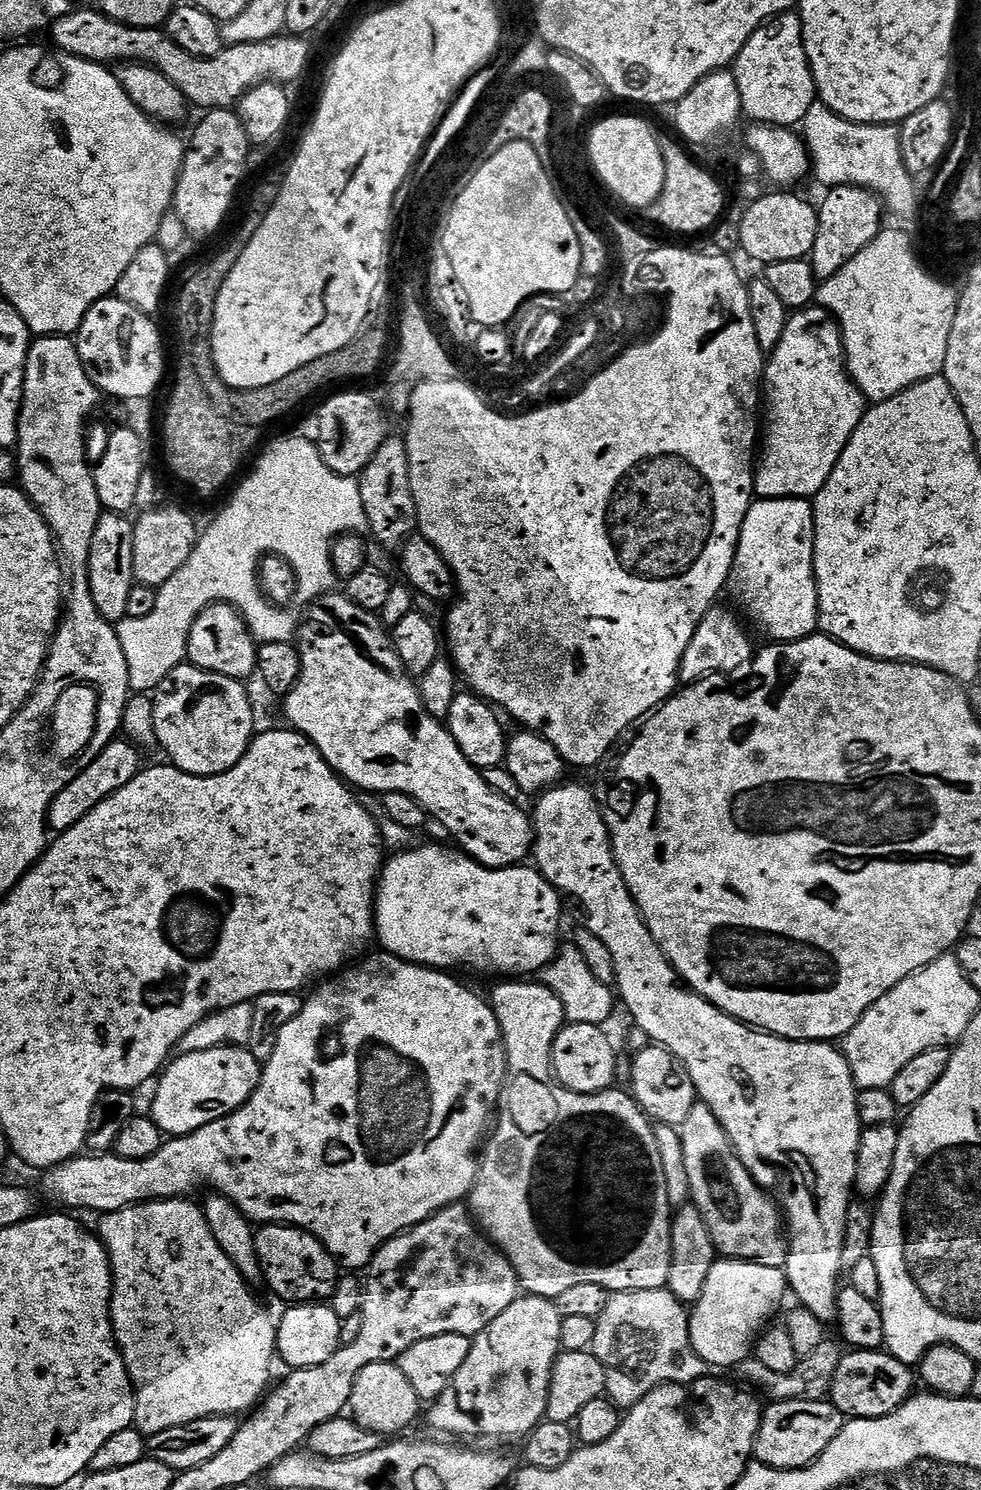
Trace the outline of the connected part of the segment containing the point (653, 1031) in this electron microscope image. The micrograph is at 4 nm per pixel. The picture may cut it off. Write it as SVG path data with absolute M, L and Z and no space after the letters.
M561 782L555 788L548 789L547 792L541 792L536 804L536 816L534 812L534 861L535 867L540 875L545 876L552 883L552 887L560 893L561 897L568 898L573 896L576 899L578 907L584 911L583 927L587 928L591 934L597 936L606 944L610 954L613 956L613 966L616 971L615 987L618 989L619 999L622 1004L628 1007L628 1012L632 1015L631 1023L635 1027L642 1029L647 1034L649 1041L653 1045L665 1048L667 1052L672 1052L686 1066L686 1074L690 1074L690 1082L694 1082L696 1094L699 1103L705 1104L718 1118L722 1130L730 1138L738 1158L746 1166L746 1170L756 1179L757 1184L769 1194L774 1194L782 1209L783 1219L786 1221L786 1232L790 1237L788 1242L788 1260L786 1265L786 1275L788 1277L788 1286L791 1295L797 1296L799 1307L810 1310L814 1318L825 1322L832 1322L836 1319L836 1297L840 1295L842 1281L840 1275L845 1271L842 1266L842 1246L844 1245L844 1235L846 1234L846 1214L849 1204L854 1200L854 1185L856 1182L856 1163L858 1162L858 1150L860 1149L860 1134L862 1125L860 1115L858 1114L858 1102L856 1093L858 1091L854 1078L850 1074L850 1066L844 1058L844 1053L835 1043L825 1042L823 1040L787 1040L781 1036L773 1036L771 1032L762 1032L748 1027L747 1024L736 1020L733 1016L726 1015L722 1010L718 1010L704 996L699 996L696 992L689 990L682 983L671 962L664 957L663 950L656 944L656 940L650 934L650 930L644 924L644 917L640 914L640 907L636 904L636 899L630 894L626 886L624 876L620 873L620 868L616 865L616 857L612 855L612 839L608 837L608 827L604 821L604 814L600 810L597 797L594 795L591 787L587 788L584 784L568 784Z

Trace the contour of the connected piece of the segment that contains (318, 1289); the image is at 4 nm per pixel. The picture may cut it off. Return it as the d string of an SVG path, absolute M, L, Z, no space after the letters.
M266 1224L256 1233L258 1258L264 1271L263 1283L289 1305L331 1301L338 1279L338 1261L323 1242L303 1228L286 1224Z

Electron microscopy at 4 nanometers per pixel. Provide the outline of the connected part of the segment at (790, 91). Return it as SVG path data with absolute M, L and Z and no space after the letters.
M795 11L783 12L766 21L742 46L734 61L742 112L757 125L771 124L778 128L803 125L812 104L817 103L816 83L806 58L802 22Z

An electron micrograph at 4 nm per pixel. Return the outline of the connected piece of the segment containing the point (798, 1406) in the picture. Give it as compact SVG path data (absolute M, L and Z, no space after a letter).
M827 1399L778 1400L769 1403L760 1417L755 1459L771 1468L805 1468L823 1454L834 1438L838 1438L845 1423L846 1418Z

